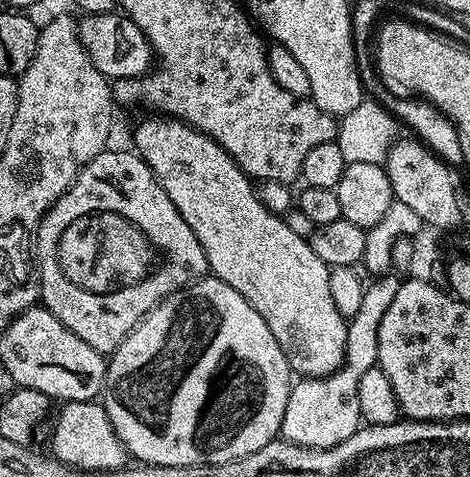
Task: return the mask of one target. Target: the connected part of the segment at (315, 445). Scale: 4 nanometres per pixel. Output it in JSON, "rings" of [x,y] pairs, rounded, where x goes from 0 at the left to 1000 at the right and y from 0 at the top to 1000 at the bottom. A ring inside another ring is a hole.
{"rings":[[[802,577],[779,595],[764,652],[740,667],[738,727],[734,759],[711,782],[694,790],[651,790],[634,797],[615,818],[611,862],[602,862],[602,887],[596,914],[609,925],[643,933],[655,941],[702,941],[730,929],[736,910],[700,908],[700,881],[734,883],[760,866],[760,822],[764,820],[764,786],[802,763],[802,696],[806,669],[815,669],[815,652],[832,644],[832,627],[840,627],[840,610],[849,610],[853,589],[836,577]]]}

